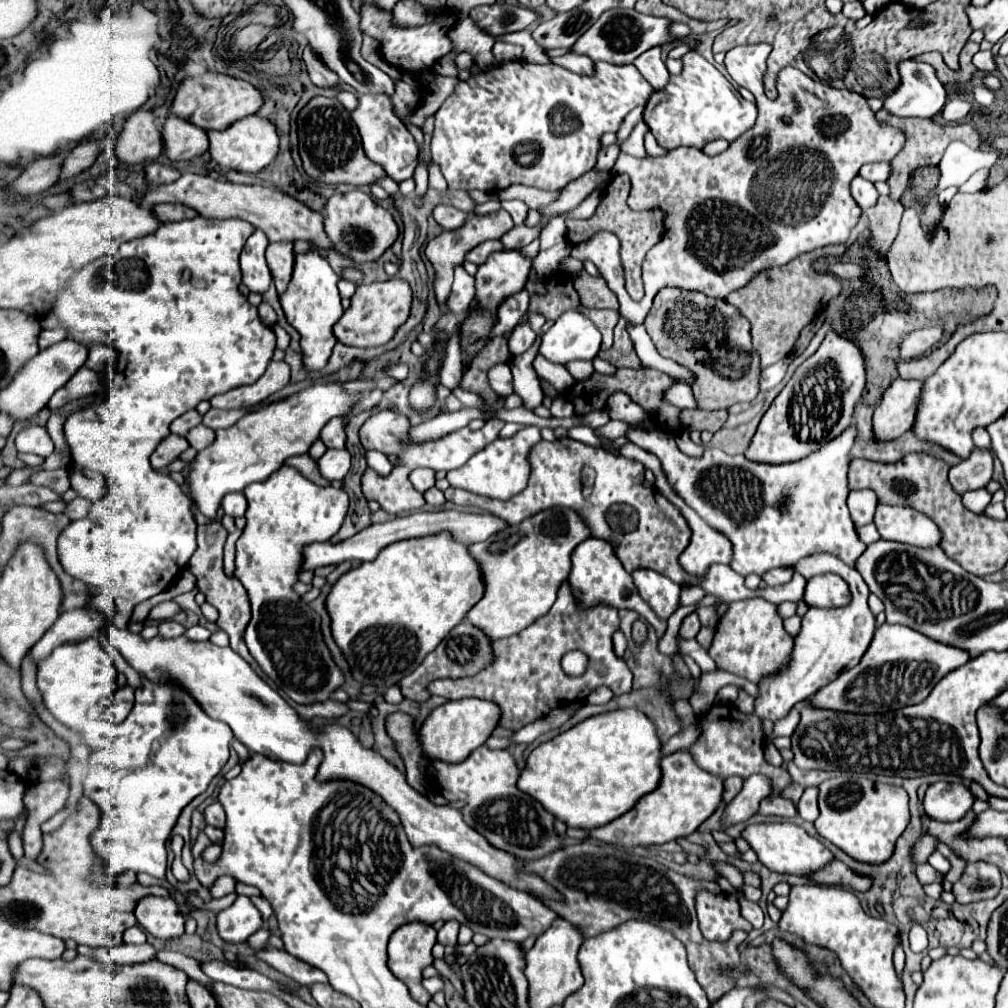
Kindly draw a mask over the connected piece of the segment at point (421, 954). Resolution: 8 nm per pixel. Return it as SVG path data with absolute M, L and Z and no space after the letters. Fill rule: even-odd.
M408 923L396 929L388 943L388 969L408 985L410 995L426 1005L432 995L422 987L422 971L432 965L436 931L426 923Z

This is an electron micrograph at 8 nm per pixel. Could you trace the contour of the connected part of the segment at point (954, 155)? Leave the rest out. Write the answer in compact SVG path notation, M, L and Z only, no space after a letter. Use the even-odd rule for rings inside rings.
M952 141L940 161L940 171L942 171L942 179L940 185L936 189L930 191L923 203L928 197L938 195L946 187L960 187L962 183L966 183L970 179L970 175L982 167L992 167L998 161L996 151L980 151L980 149L970 149L966 147L962 141Z

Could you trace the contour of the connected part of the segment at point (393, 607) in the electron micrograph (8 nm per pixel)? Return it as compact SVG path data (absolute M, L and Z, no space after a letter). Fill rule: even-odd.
M436 533L436 535L428 535L428 537L418 537L418 539L406 539L406 541L396 541L392 545L388 545L384 551L380 551L380 555L374 559L374 561L368 561L368 563L360 563L358 567L350 569L346 575L342 575L336 585L332 587L328 599L326 599L326 607L328 607L328 613L330 613L330 619L332 619L332 635L336 639L336 643L340 645L340 649L344 651L348 663L352 665L352 675L358 683L362 685L396 685L404 675L410 675L424 659L428 653L432 653L440 641L466 617L466 613L474 607L474 603L478 599L482 599L484 595L484 579L482 579L482 571L480 571L480 565L476 563L476 559L470 555L468 551L468 545L464 543L458 543L454 541L452 535L448 533Z

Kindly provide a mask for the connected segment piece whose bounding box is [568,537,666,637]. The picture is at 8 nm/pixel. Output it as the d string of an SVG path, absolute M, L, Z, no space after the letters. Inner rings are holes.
M590 537L574 549L574 553L572 553L572 573L568 577L568 585L570 585L570 591L572 591L574 599L584 609L596 607L596 605L610 605L610 607L616 607L616 609L632 609L632 611L640 613L656 629L658 637L662 637L664 631L666 631L666 621L658 619L656 613L650 609L650 605L644 603L644 599L638 595L632 575L624 571L622 563L616 559L614 549L608 541Z

